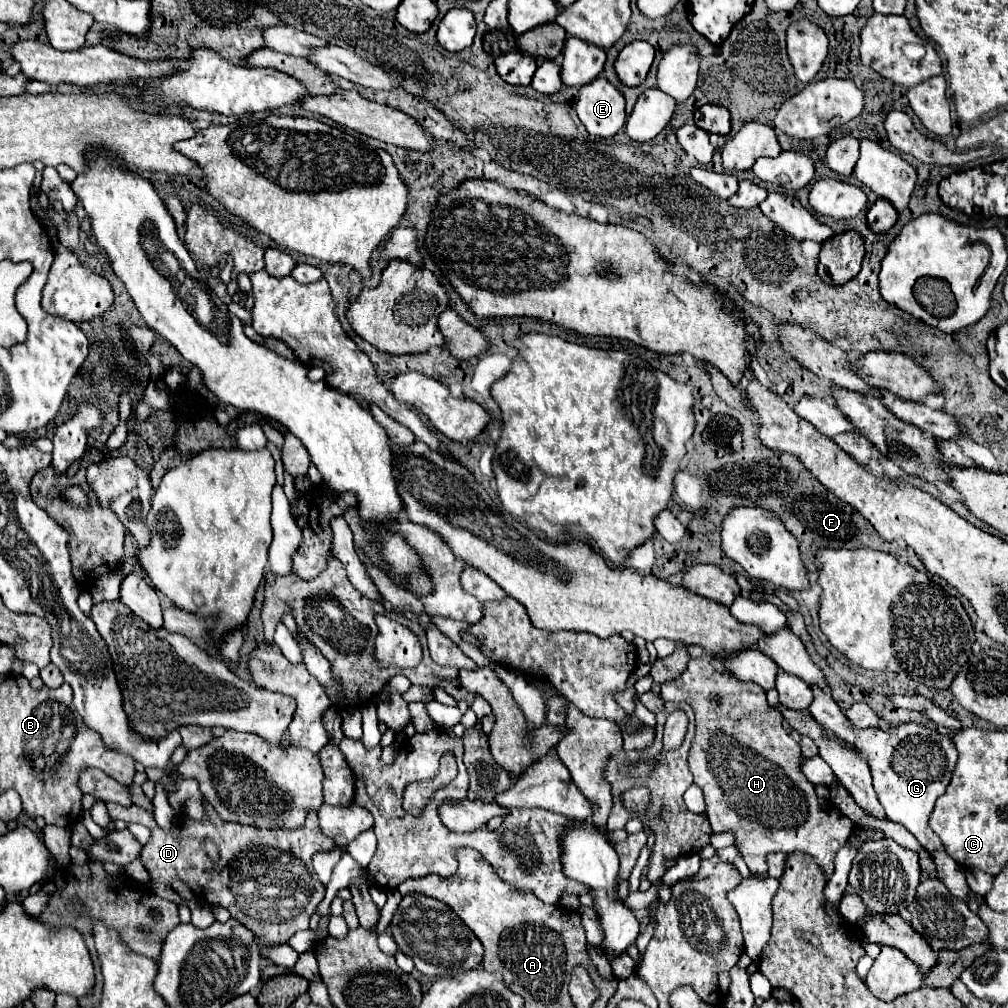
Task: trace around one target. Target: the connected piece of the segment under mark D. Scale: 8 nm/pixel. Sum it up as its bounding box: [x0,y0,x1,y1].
[106,802,336,946]

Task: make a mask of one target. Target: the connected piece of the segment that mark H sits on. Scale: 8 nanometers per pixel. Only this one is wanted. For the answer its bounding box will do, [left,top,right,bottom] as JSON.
[660,658,854,876]

